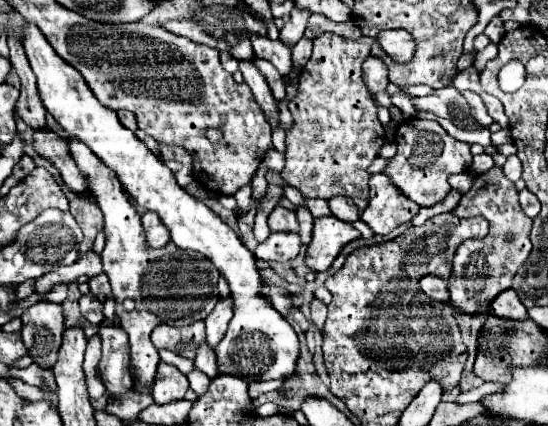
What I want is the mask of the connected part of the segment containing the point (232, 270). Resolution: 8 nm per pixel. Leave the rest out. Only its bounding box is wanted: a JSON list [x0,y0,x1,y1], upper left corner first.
[25,25,299,381]

